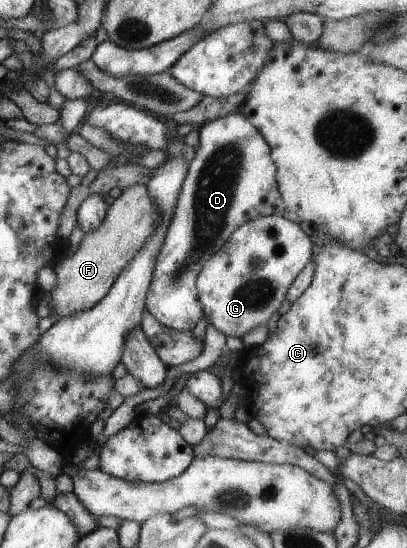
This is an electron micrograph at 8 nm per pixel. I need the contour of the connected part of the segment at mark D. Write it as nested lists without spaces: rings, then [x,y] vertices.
[[[239,110],[198,126],[197,131],[199,140],[194,149],[195,156],[189,161],[187,176],[181,184],[171,222],[165,230],[163,244],[157,252],[144,304],[154,320],[157,320],[163,327],[176,331],[192,330],[202,316],[201,304],[197,300],[195,290],[195,280],[205,260],[217,248],[223,246],[227,236],[239,224],[248,222],[257,216],[282,216],[286,210],[276,188],[275,166],[269,158],[270,147]]]

